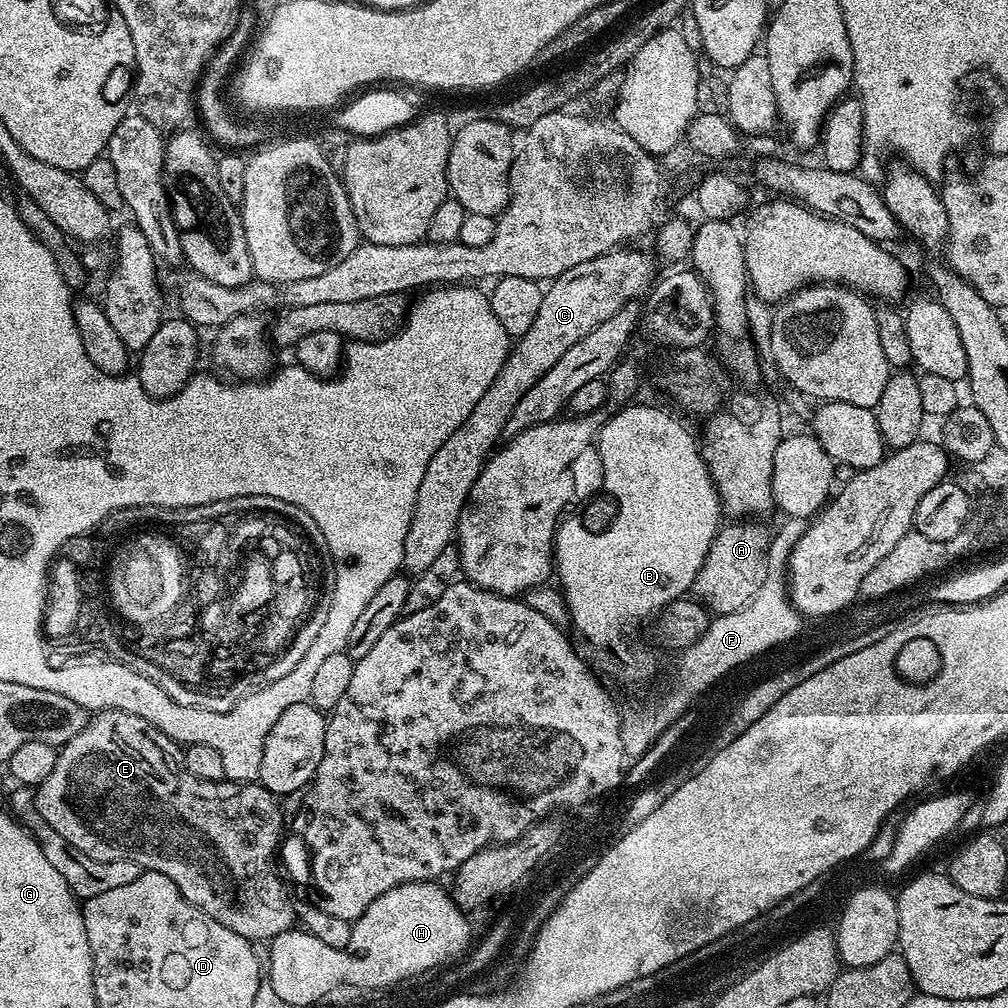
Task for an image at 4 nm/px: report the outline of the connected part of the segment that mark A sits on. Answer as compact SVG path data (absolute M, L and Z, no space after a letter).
M750 520L729 524L717 531L692 587L693 595L715 615L732 613L749 604L766 572L769 531Z

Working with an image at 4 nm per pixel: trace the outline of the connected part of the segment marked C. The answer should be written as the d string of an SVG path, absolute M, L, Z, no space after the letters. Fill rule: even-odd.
M621 246L598 258L590 258L590 262L566 270L566 274L557 276L544 288L542 306L538 306L534 326L511 345L498 378L490 382L486 394L478 398L478 406L470 410L462 426L438 446L434 458L430 458L426 466L426 474L422 474L422 486L418 486L418 498L414 502L414 514L404 543L403 567L409 568L409 573L424 572L426 566L453 543L464 503L468 501L484 463L501 443L504 427L514 406L518 406L518 398L522 398L522 394L526 394L526 390L530 390L530 386L534 386L534 382L538 382L538 378L542 378L542 374L546 374L546 370L550 370L550 366L578 342L578 338L586 338L594 326L602 326L614 310L622 310L627 300L635 299L640 294L638 292L643 293L653 283L657 272L651 258L644 252L628 250Z

